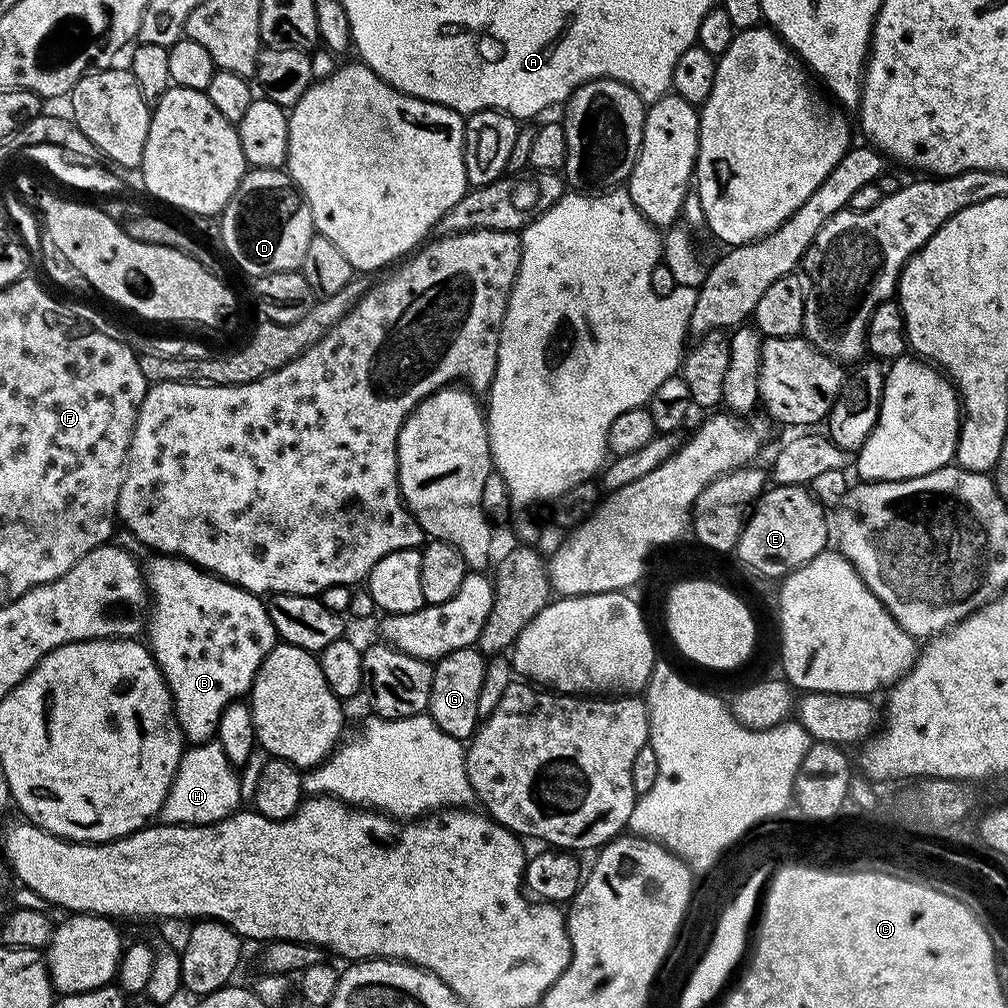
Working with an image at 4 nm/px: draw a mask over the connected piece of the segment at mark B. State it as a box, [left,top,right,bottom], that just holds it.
[146,554,278,745]

